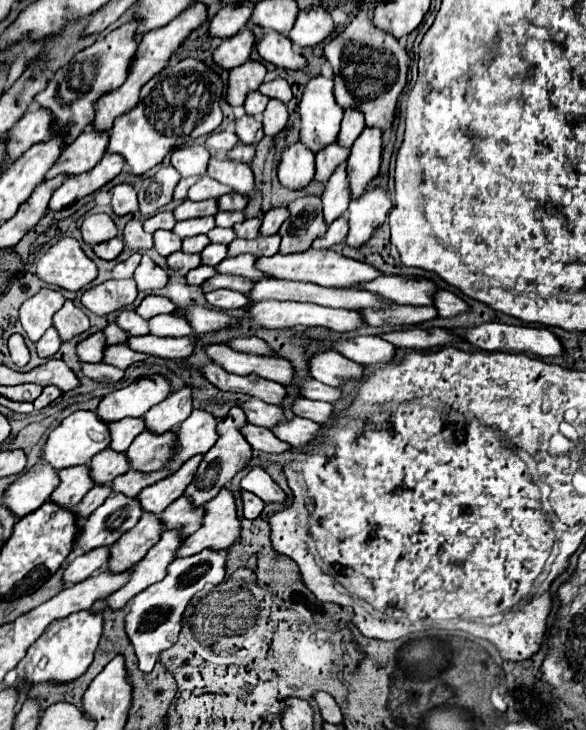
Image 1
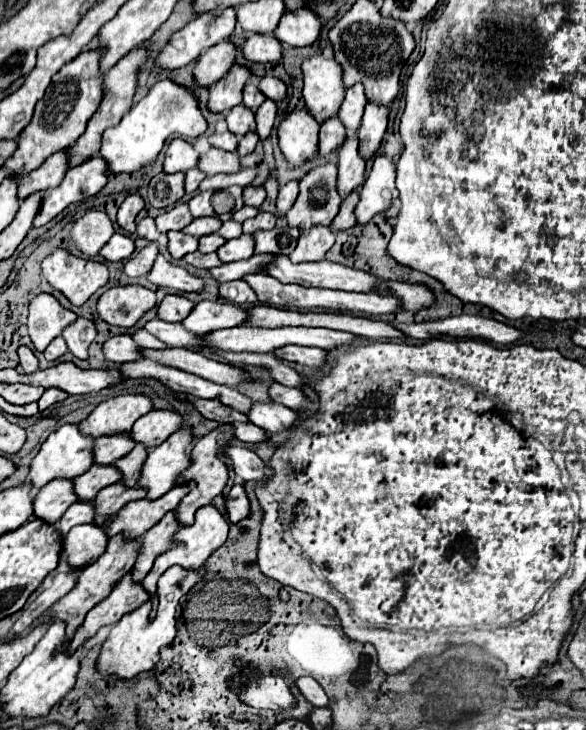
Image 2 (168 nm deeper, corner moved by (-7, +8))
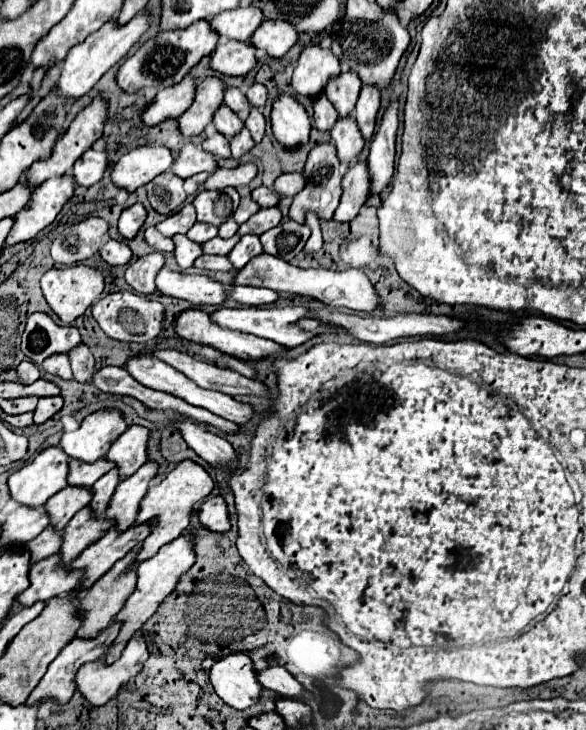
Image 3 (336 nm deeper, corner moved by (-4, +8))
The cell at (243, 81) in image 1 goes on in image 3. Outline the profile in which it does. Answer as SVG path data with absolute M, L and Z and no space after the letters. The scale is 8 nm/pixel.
M206 77L196 83L194 103L180 115L178 129L186 137L200 135L204 127L212 121L212 113L222 105L224 83L218 77Z

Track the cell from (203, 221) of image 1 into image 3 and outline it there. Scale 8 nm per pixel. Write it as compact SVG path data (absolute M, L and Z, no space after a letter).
M196 223L188 233L188 239L192 239L194 243L206 243L206 241L210 241L210 239L214 239L216 235L218 235L218 229L216 227L212 227L212 225L204 225L204 223Z

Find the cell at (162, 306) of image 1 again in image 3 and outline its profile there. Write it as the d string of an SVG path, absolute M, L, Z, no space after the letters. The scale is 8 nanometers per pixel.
M184 311L176 319L176 333L186 341L208 345L238 359L262 359L264 355L282 351L278 345L272 345L272 341L264 341L262 337L218 327L204 311Z

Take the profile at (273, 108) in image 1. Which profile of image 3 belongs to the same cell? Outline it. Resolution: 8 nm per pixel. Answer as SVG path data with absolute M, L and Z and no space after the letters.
M252 109L246 123L244 123L254 139L254 143L260 143L264 137L264 115L260 113L260 109Z

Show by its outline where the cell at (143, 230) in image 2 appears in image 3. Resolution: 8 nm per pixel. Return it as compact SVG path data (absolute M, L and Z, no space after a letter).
M148 227L146 229L146 241L160 253L172 253L174 251L174 241L164 237L162 233L158 233L156 227Z

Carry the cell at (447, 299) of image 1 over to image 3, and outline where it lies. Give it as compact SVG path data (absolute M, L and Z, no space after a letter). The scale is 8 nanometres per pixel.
M262 253L260 257L254 257L244 269L236 273L236 285L252 285L252 287L268 287L278 293L292 293L316 299L328 307L348 307L352 311L372 311L376 309L376 289L372 289L372 283L360 269L348 269L348 271L330 271L330 269L300 269L286 261L280 261L278 257L272 257L268 253Z

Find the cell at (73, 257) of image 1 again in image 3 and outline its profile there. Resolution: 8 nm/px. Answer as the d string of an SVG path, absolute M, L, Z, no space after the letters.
M72 265L62 269L50 269L42 275L42 293L50 309L62 323L72 323L100 297L104 289L104 277L98 269L86 265Z

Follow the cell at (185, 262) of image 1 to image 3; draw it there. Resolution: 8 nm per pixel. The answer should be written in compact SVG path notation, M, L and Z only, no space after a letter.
M202 255L196 259L198 269L208 269L208 271L232 271L232 263L228 261L228 257L222 255Z

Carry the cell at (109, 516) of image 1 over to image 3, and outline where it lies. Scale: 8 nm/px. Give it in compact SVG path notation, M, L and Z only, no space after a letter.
M52 555L48 559L42 559L32 565L28 571L30 587L22 591L16 601L22 603L22 607L30 607L38 601L48 601L52 597L64 597L68 591L76 587L76 573L64 573L66 567L58 567L60 557Z

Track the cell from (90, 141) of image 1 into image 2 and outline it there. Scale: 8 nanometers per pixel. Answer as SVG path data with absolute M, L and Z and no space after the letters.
M63 149L55 155L51 155L39 169L27 173L27 177L23 177L23 185L19 185L19 199L25 199L27 195L35 193L35 191L45 191L51 187L57 187L67 171L71 169L69 165L69 151Z

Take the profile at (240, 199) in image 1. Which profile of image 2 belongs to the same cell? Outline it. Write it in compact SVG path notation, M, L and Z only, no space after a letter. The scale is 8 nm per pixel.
M245 187L243 189L243 203L245 205L253 205L253 207L261 207L265 199L265 187Z

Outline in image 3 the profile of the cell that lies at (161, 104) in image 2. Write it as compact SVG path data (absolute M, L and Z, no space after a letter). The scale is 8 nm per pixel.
M94 145L92 149L88 149L76 163L72 169L72 177L74 177L74 185L76 187L92 187L94 183L100 181L102 173L108 167L108 153L104 151L104 147Z

